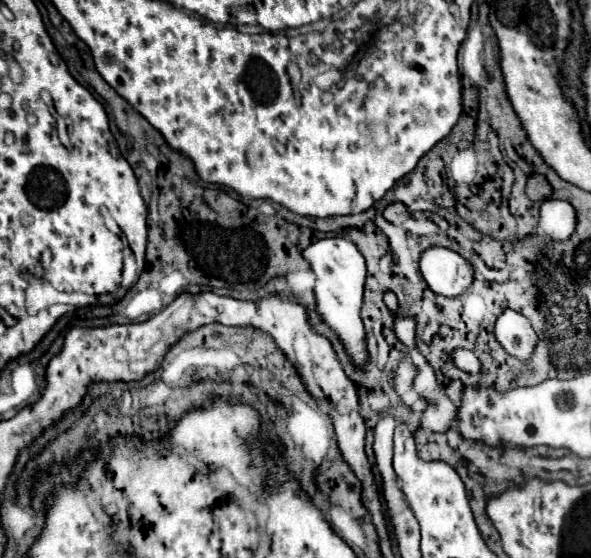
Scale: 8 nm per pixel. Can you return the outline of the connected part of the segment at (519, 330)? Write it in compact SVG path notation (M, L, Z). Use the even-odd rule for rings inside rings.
M506 309L496 321L496 339L506 353L520 361L528 361L536 349L538 335L530 327L528 319L518 311Z

